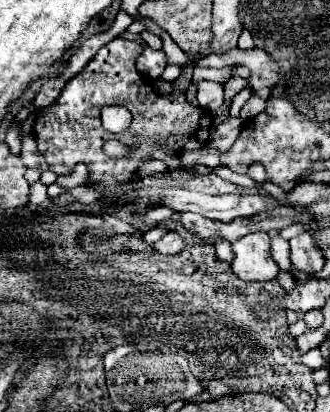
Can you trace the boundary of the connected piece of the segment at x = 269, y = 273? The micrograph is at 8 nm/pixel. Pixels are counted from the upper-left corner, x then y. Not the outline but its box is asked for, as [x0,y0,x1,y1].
[231,232,279,282]

